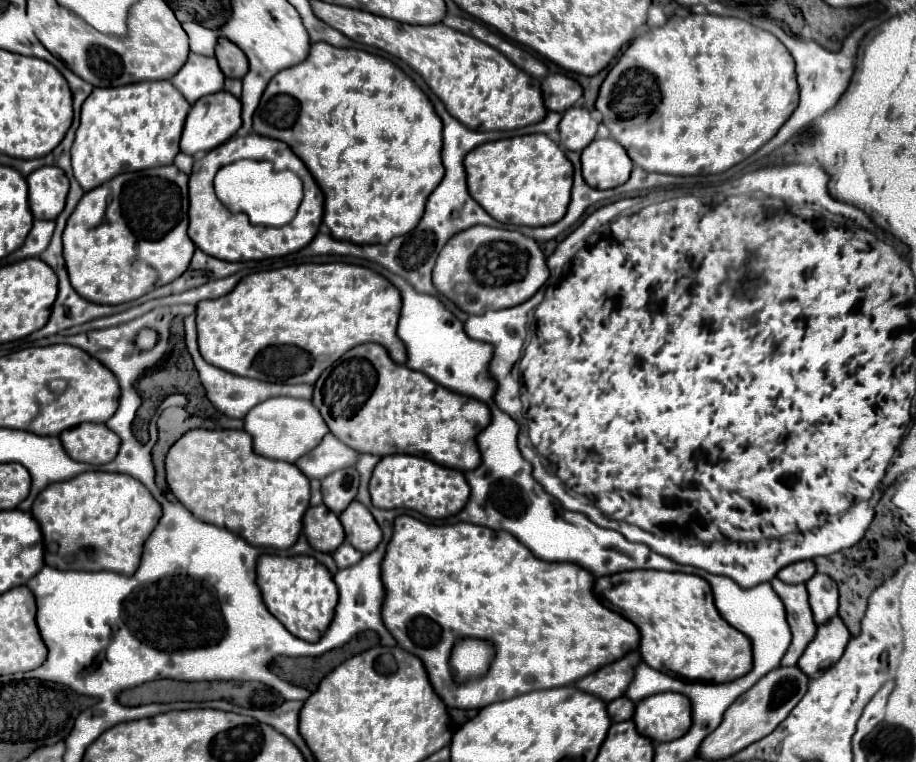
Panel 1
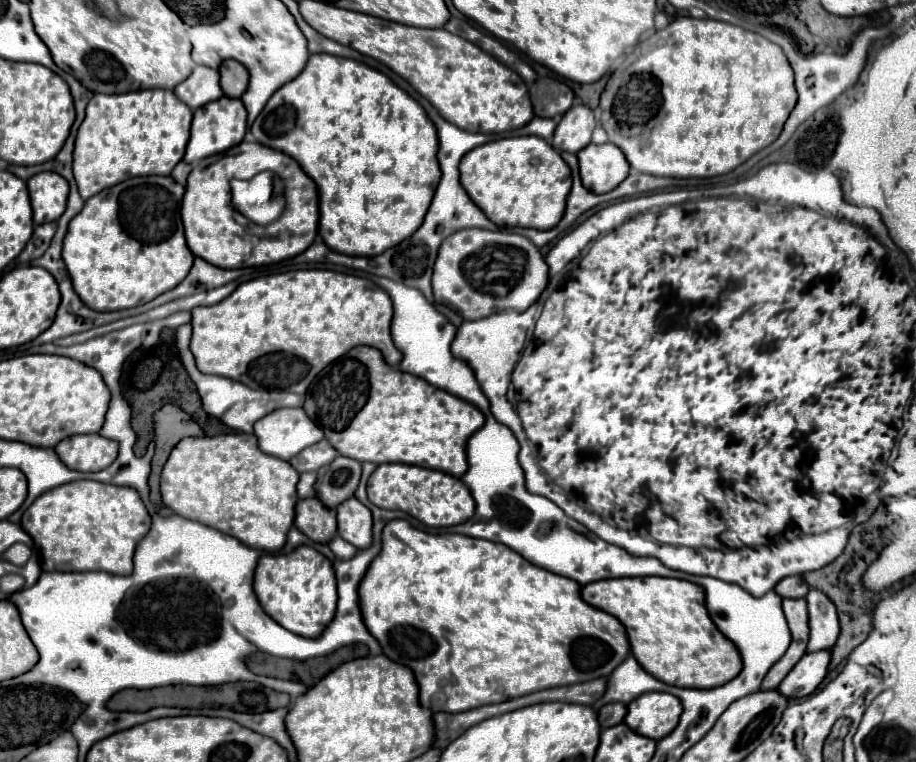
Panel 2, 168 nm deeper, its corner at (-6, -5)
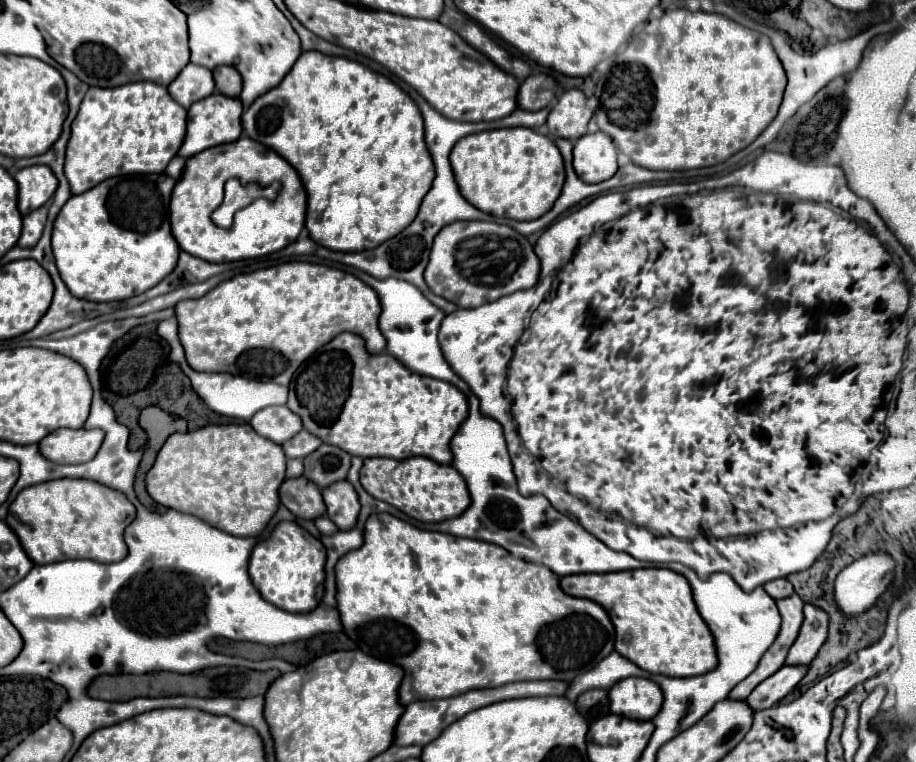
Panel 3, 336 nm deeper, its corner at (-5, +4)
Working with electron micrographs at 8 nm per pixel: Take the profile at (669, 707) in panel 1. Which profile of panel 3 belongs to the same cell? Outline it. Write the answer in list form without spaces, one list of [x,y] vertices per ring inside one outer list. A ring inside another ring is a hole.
[[[626,677],[608,689],[610,711],[632,719],[652,719],[662,707],[662,689],[644,677]]]

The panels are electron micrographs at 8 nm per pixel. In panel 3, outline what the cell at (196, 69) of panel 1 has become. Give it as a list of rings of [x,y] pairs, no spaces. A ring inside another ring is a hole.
[[[188,63],[178,77],[168,85],[168,93],[176,103],[188,109],[192,103],[208,97],[214,93],[214,79],[212,71],[194,63]]]

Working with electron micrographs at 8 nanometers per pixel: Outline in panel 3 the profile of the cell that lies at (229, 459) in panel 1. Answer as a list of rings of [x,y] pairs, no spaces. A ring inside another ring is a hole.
[[[230,423],[210,425],[190,433],[172,433],[158,451],[152,469],[146,473],[146,489],[156,503],[196,515],[198,519],[210,523],[212,527],[218,527],[220,531],[236,537],[258,537],[268,519],[278,509],[278,489],[284,479],[286,457],[282,455],[282,447],[258,435],[250,423]]]

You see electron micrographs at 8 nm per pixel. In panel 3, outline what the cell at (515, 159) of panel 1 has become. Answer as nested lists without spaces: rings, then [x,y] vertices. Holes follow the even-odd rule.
[[[528,127],[492,129],[464,137],[454,145],[450,153],[450,165],[460,193],[470,205],[494,217],[506,217],[516,221],[532,221],[542,217],[546,211],[550,211],[564,185],[564,163],[558,147],[550,141],[550,137],[540,135]]]

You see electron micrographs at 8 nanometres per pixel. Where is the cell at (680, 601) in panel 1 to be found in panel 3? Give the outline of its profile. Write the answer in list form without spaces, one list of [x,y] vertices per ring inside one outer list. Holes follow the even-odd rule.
[[[630,569],[616,573],[566,575],[560,579],[564,593],[584,597],[604,607],[614,631],[614,649],[648,673],[692,677],[718,665],[714,637],[696,611],[688,581],[670,569]]]

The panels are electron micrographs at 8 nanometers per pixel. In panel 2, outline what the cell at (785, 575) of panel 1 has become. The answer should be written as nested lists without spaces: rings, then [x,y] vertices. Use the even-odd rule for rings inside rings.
[[[789,576],[775,586],[775,592],[783,598],[803,598],[809,592],[809,584],[803,580],[803,576]]]

